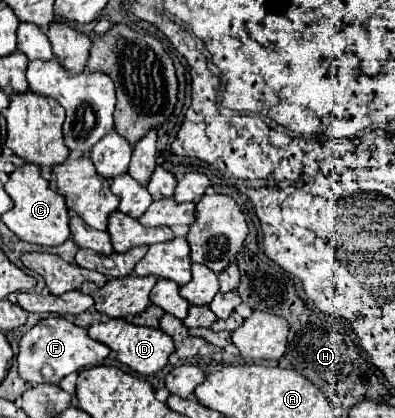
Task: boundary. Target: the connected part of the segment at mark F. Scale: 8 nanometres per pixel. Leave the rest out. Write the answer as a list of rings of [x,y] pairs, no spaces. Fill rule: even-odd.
[[[47,316],[39,320],[27,334],[23,334],[19,342],[19,354],[17,354],[17,364],[19,364],[19,376],[31,384],[57,384],[63,376],[101,364],[111,348],[105,344],[99,344],[91,336],[87,336],[87,328],[75,326],[73,322],[61,318],[61,316]]]

